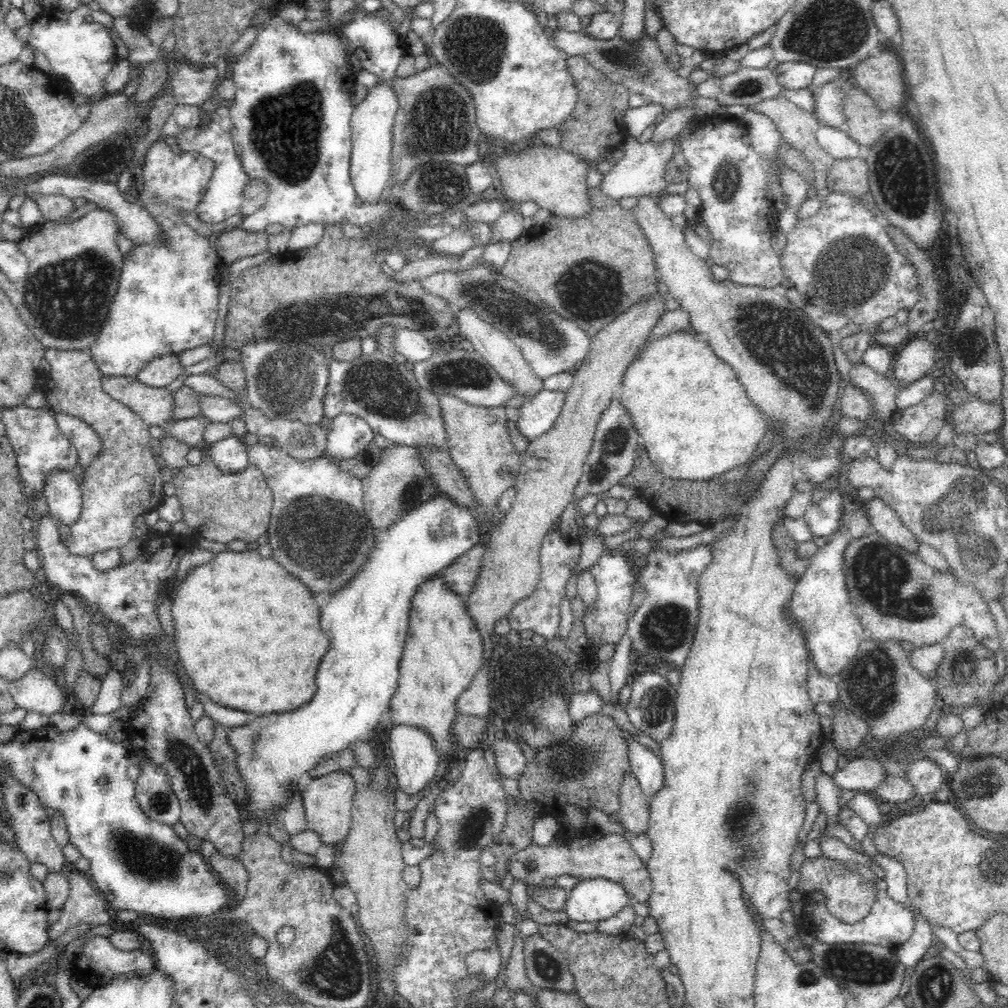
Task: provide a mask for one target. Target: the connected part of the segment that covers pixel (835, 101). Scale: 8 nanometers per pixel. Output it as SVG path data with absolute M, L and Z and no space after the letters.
M827 82L816 88L812 95L815 99L814 102L814 117L822 125L830 125L842 131L848 130L845 123L845 116L841 114L841 98L843 94L835 88L835 84Z

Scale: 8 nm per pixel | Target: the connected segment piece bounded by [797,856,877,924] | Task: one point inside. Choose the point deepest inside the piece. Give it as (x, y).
(848, 899)

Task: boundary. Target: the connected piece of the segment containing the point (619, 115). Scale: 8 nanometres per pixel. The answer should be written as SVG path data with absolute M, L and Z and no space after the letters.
M572 56L566 63L569 64L570 75L576 83L578 94L575 110L570 114L570 118L556 127L562 133L560 147L586 162L598 162L598 158L607 150L606 148L616 148L628 135L623 118L624 113L630 109L628 106L630 90L622 86L615 87L608 78L580 56Z

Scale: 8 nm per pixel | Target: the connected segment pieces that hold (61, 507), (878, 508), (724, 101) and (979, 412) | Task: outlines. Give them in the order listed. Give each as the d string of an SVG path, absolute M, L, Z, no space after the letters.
M54 470L46 478L44 496L49 506L49 515L60 524L74 524L82 510L81 484L71 470Z
M875 497L871 502L862 505L870 515L872 531L880 533L893 546L898 545L908 552L918 553L918 539L912 531L903 525L901 518L884 501Z
M740 66L734 73L721 77L719 105L758 104L762 100L776 98L784 89L774 71L766 68Z
M970 395L951 408L949 418L954 423L956 434L998 432L1003 425L1002 403L985 402L978 395Z

